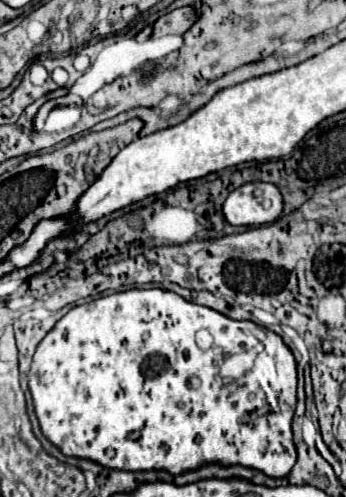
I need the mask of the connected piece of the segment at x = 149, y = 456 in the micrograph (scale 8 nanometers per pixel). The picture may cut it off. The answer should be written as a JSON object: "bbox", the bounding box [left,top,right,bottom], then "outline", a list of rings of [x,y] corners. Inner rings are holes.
{"bbox":[29,288,297,478],"outline":[[[133,288],[133,290],[103,296],[103,298],[97,298],[97,300],[87,302],[87,304],[71,308],[53,326],[53,330],[45,336],[45,340],[41,340],[41,344],[37,346],[33,354],[31,368],[29,368],[29,390],[31,390],[31,396],[33,396],[35,414],[39,418],[41,432],[65,456],[79,456],[79,458],[97,460],[99,464],[105,464],[105,468],[129,468],[131,472],[157,468],[157,470],[167,470],[171,474],[181,474],[181,472],[187,472],[189,468],[199,468],[201,464],[207,464],[207,462],[221,462],[225,466],[243,464],[243,466],[263,470],[271,478],[285,478],[297,462],[297,450],[293,446],[291,427],[295,404],[297,404],[297,362],[295,362],[293,352],[289,350],[289,346],[283,342],[281,336],[277,336],[275,332],[267,330],[263,326],[257,326],[257,324],[245,322],[245,320],[243,322],[241,320],[231,320],[231,318],[227,318],[219,312],[213,312],[207,306],[187,302],[185,298],[181,298],[179,294],[169,292],[169,290],[161,290],[161,288],[139,290],[139,288]],[[259,342],[263,344],[263,352],[259,352],[259,356],[255,358],[253,370],[245,374],[245,388],[237,388],[237,384],[229,384],[227,388],[223,388],[223,384],[227,380],[217,376],[217,366],[221,364],[221,356],[235,354],[237,348],[241,348],[241,350],[253,348]],[[253,408],[267,408],[267,412],[259,418],[245,420],[245,424],[241,424],[241,416],[245,416],[245,412],[253,412]]]}

